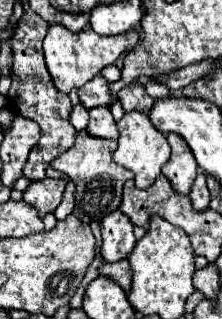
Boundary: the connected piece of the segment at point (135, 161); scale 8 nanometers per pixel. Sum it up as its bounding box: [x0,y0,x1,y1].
[114,111,170,189]

